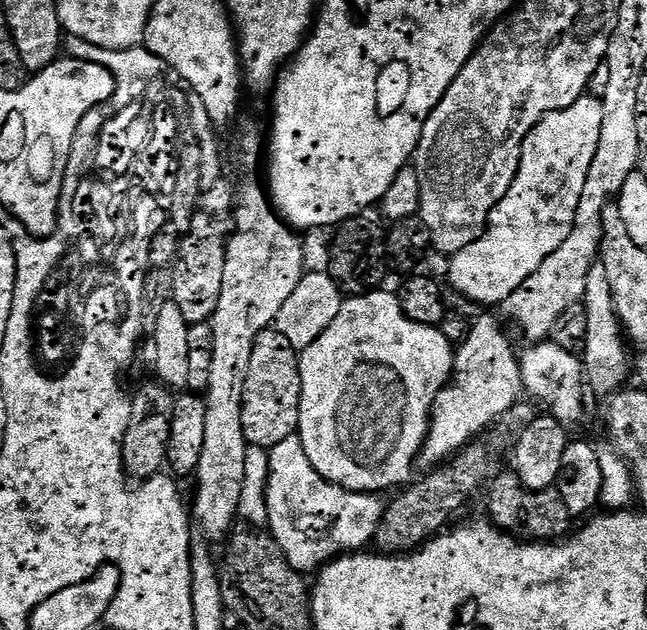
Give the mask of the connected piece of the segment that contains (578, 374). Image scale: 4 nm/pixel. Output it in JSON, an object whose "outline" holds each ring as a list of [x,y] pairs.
{"outline":[[[536,342],[525,352],[519,353],[520,373],[524,392],[533,401],[545,404],[547,411],[559,424],[572,430],[584,416],[584,388],[586,392],[586,373],[581,357],[574,352],[562,350],[562,346],[551,342]]]}

